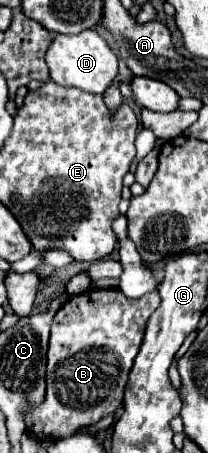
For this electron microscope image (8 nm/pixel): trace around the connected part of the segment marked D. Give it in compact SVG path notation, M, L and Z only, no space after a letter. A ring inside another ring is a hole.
M84 29L76 35L54 33L54 39L46 51L46 63L50 67L50 79L64 87L78 87L88 93L102 93L118 73L118 57L108 43L94 31Z

